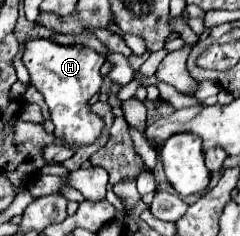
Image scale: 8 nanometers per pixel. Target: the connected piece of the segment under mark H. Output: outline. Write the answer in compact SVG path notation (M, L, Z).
M34 38L24 44L22 62L30 72L32 86L44 96L50 120L54 122L54 136L72 148L94 144L104 130L104 120L92 112L90 98L102 86L100 68L106 62L106 56L82 44L62 46L46 38Z

